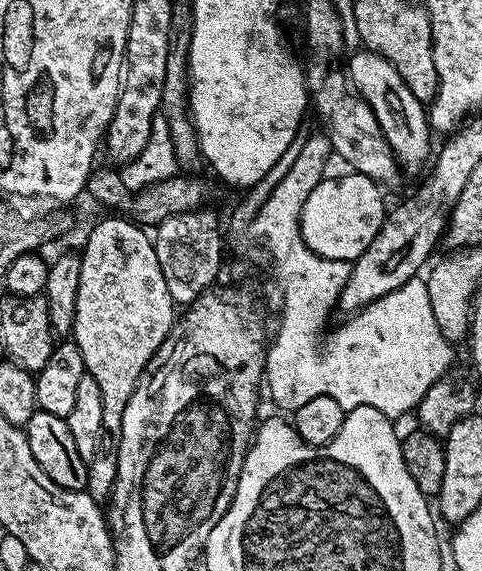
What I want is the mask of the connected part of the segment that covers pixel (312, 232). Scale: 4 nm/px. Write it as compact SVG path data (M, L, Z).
M353 178L354 180L330 180L323 179L308 200L304 202L301 218L302 241L317 254L329 260L344 260L353 262L358 259L364 250L368 250L368 242L376 238L376 230L380 230L382 223L388 215L388 204L382 201L383 189L372 180L365 178Z

